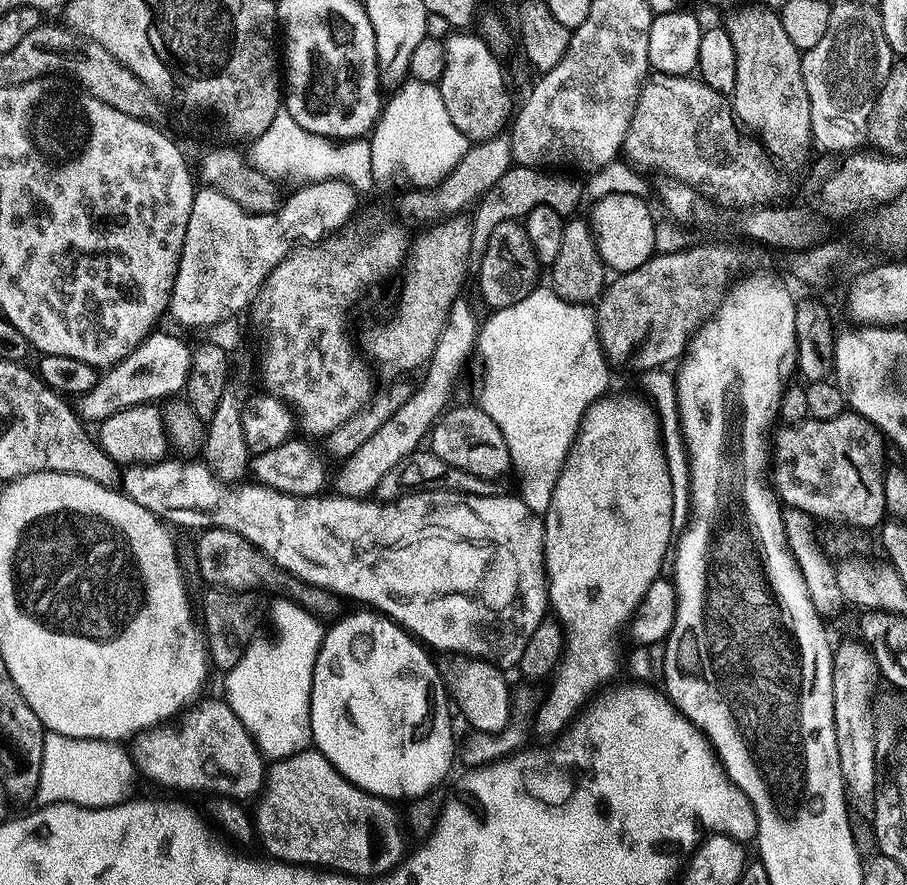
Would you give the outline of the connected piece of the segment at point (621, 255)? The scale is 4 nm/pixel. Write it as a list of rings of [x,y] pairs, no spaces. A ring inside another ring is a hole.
[[[618,192],[597,199],[592,205],[590,235],[597,255],[613,273],[629,272],[652,259],[656,224],[652,212],[640,201],[639,195]]]

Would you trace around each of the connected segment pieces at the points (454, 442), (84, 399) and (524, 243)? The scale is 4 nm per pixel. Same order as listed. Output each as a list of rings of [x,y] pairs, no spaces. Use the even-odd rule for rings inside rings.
[[[483,407],[460,408],[453,412],[448,424],[437,423],[430,432],[431,451],[450,468],[466,470],[482,480],[495,482],[499,476],[512,472],[510,450],[506,446],[506,438],[502,438],[502,430],[494,426],[494,422],[485,414]]]
[[[153,331],[152,335],[143,340],[126,359],[107,369],[99,377],[92,392],[75,397],[74,411],[81,421],[99,422],[110,418],[110,414],[123,408],[158,402],[162,396],[170,398],[185,389],[188,375],[191,373],[193,349],[184,345],[178,337],[160,331]]]
[[[516,218],[498,223],[490,235],[486,254],[478,269],[480,292],[489,304],[489,309],[505,308],[514,306],[514,302],[522,302],[522,298],[526,298],[526,294],[530,294],[541,283],[540,268],[542,262],[536,257],[530,234],[526,234],[523,223]]]

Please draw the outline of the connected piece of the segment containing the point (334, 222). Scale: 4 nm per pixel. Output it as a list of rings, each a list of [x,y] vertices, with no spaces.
[[[329,178],[321,182],[311,182],[286,196],[281,206],[273,213],[276,224],[284,228],[284,244],[276,244],[276,248],[285,248],[288,252],[299,242],[317,243],[324,236],[335,233],[349,223],[355,213],[353,204],[359,202],[360,196],[352,183],[343,178]]]

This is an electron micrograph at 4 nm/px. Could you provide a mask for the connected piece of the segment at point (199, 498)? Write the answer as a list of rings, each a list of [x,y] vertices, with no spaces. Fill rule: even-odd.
[[[165,458],[159,464],[125,467],[122,472],[123,493],[169,525],[182,524],[186,528],[196,528],[195,530],[213,525],[229,528],[244,540],[249,540],[255,548],[261,548],[276,565],[292,576],[297,576],[305,584],[325,588],[341,598],[349,596],[350,599],[357,600],[360,603],[358,605],[367,606],[396,621],[415,639],[431,649],[438,648],[444,652],[442,654],[474,656],[490,661],[501,670],[515,669],[522,658],[522,650],[526,650],[526,642],[530,642],[530,634],[538,630],[549,611],[544,522],[515,495],[473,496],[463,492],[414,492],[383,504],[368,498],[320,500],[319,495],[286,496],[255,482],[244,482],[231,490],[222,490],[221,483],[212,476],[206,463],[177,461]],[[426,540],[428,562],[490,562],[492,588],[486,590],[490,596],[484,596],[486,600],[460,598],[460,606],[454,608],[456,600],[448,600],[444,592],[438,592],[438,574],[446,568],[436,568],[434,564],[434,568],[428,572],[428,564],[400,566],[394,562],[402,556],[406,560],[408,548],[412,548],[414,542]]]

